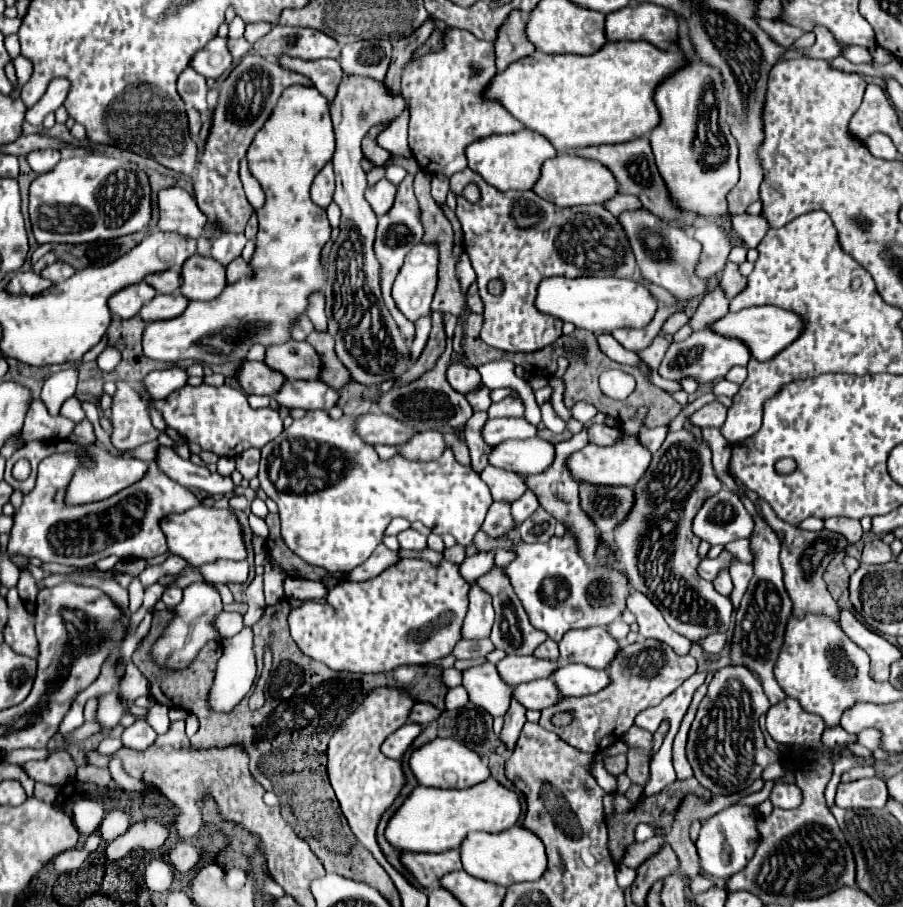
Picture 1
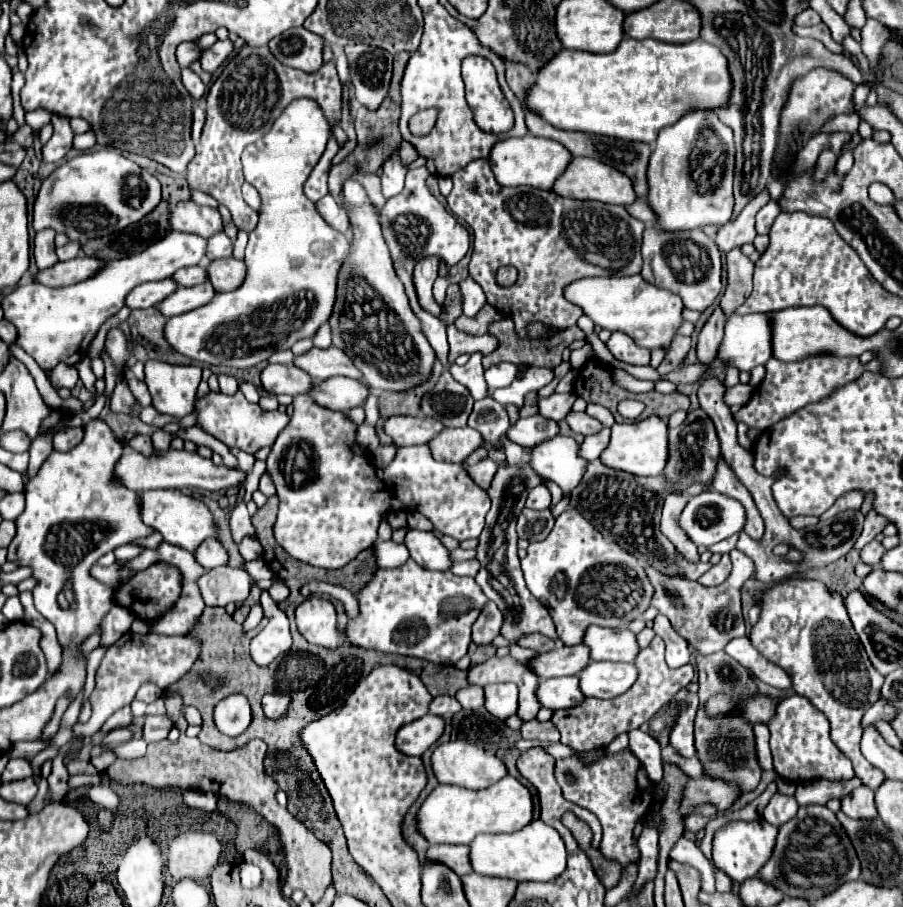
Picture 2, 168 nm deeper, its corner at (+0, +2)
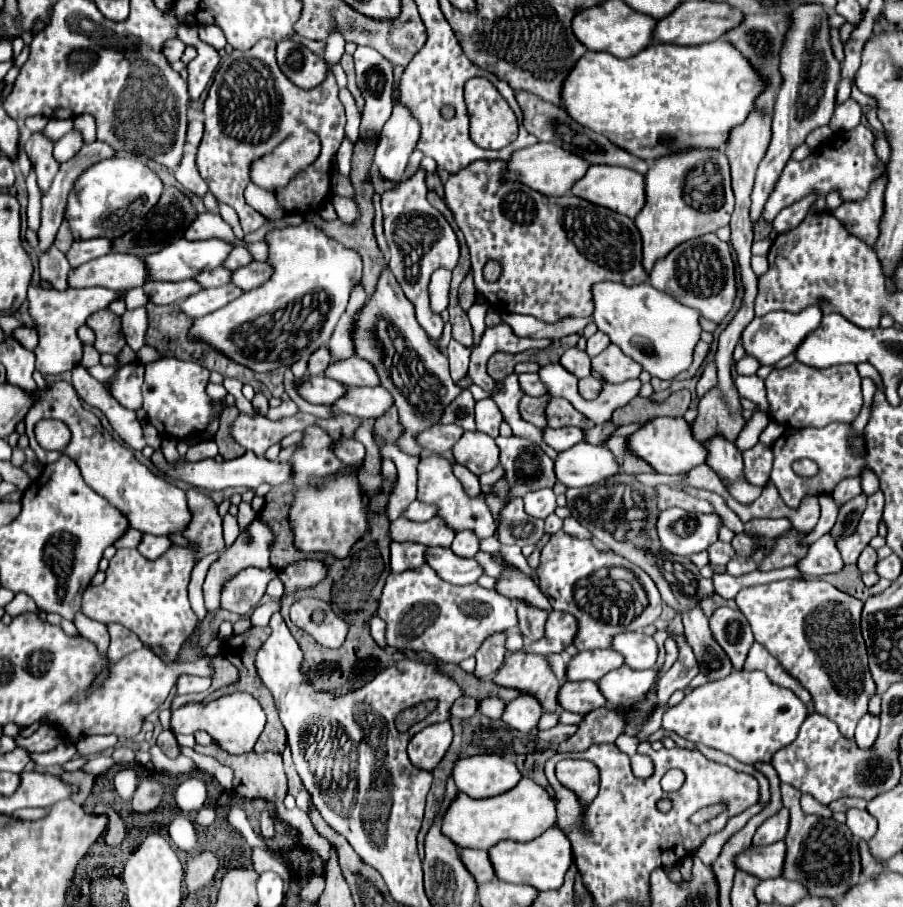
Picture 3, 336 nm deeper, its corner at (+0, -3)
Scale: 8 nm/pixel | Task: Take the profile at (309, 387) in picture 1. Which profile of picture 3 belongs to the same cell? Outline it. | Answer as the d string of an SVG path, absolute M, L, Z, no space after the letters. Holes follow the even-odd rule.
M382 385L378 387L350 387L350 391L344 395L344 399L338 399L336 403L342 413L358 415L362 419L378 419L382 417L392 405L394 399L388 389Z

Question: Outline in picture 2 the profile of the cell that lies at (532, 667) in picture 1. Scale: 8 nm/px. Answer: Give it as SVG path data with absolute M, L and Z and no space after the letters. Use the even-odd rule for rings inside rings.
M582 644L572 646L572 648L558 646L556 650L542 652L526 662L526 666L530 666L530 670L540 680L578 674L578 670L582 670L582 666L586 664L588 664L588 650Z

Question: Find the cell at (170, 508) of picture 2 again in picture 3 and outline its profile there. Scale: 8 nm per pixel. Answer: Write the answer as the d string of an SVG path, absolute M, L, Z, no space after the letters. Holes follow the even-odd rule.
M58 381L58 387L54 387L54 391L50 391L50 395L46 395L46 399L38 399L38 403L34 403L34 407L28 411L24 423L26 423L26 435L30 437L30 449L36 453L38 461L44 465L50 465L54 461L58 461L60 453L54 451L44 451L36 439L34 439L34 425L40 419L60 419L64 421L70 431L72 431L72 441L66 447L66 455L72 457L78 465L78 469L82 469L82 477L84 481L104 499L110 501L110 505L114 505L126 519L128 525L150 533L150 535L168 535L168 533L180 533L186 523L190 521L190 511L186 507L186 493L182 489L178 489L176 485L168 483L164 477L156 475L154 471L150 471L146 465L142 465L134 453L124 447L122 443L118 443L100 423L100 419L84 409L80 397L76 395L76 389L72 387L70 381Z

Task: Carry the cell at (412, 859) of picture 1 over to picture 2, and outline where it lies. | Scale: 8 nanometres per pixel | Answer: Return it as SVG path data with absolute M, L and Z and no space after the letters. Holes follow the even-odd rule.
M440 844L440 846L430 846L426 852L428 862L438 862L454 870L458 876L470 874L470 862L468 862L468 846L450 846L450 844Z

